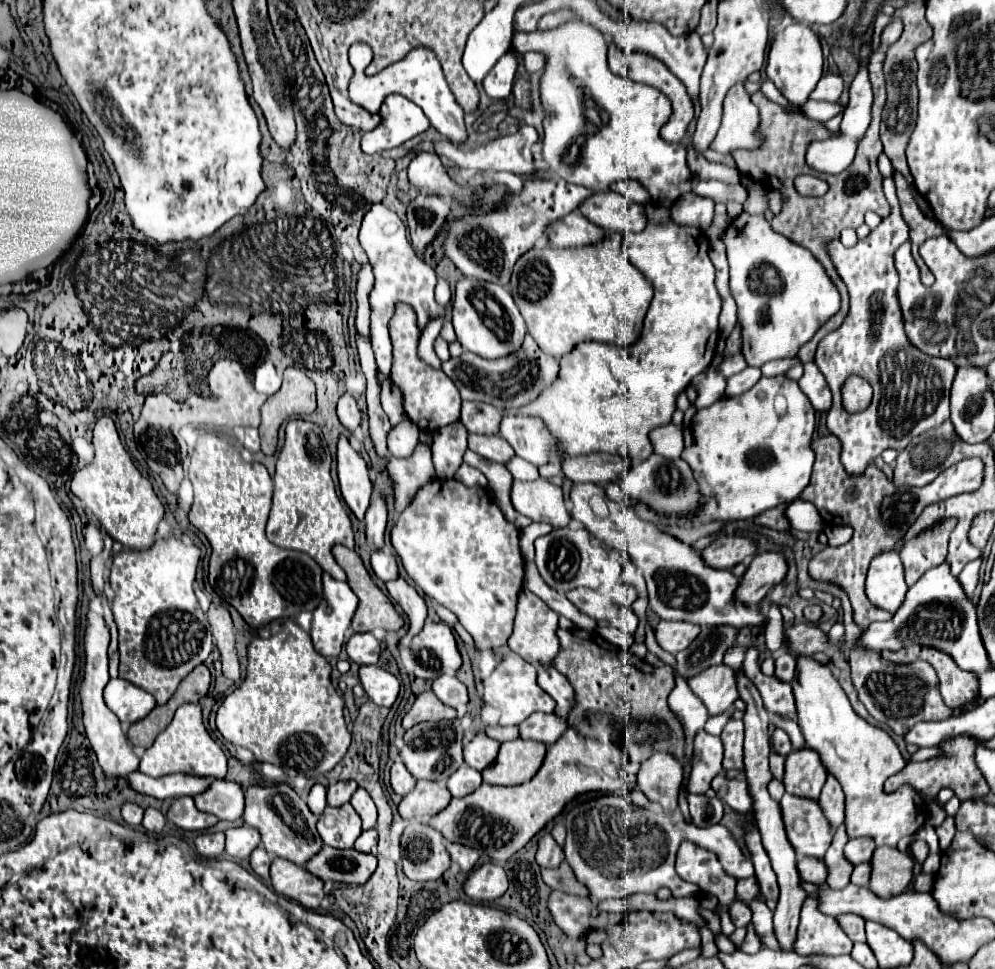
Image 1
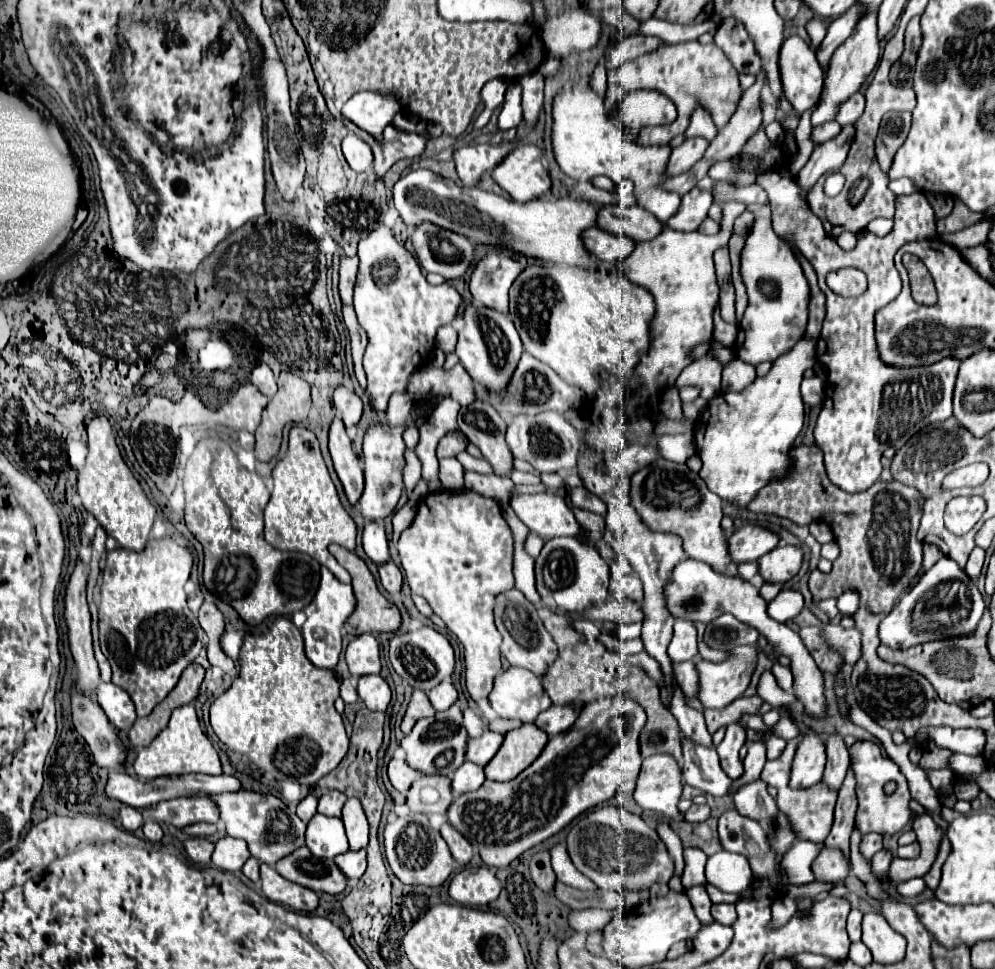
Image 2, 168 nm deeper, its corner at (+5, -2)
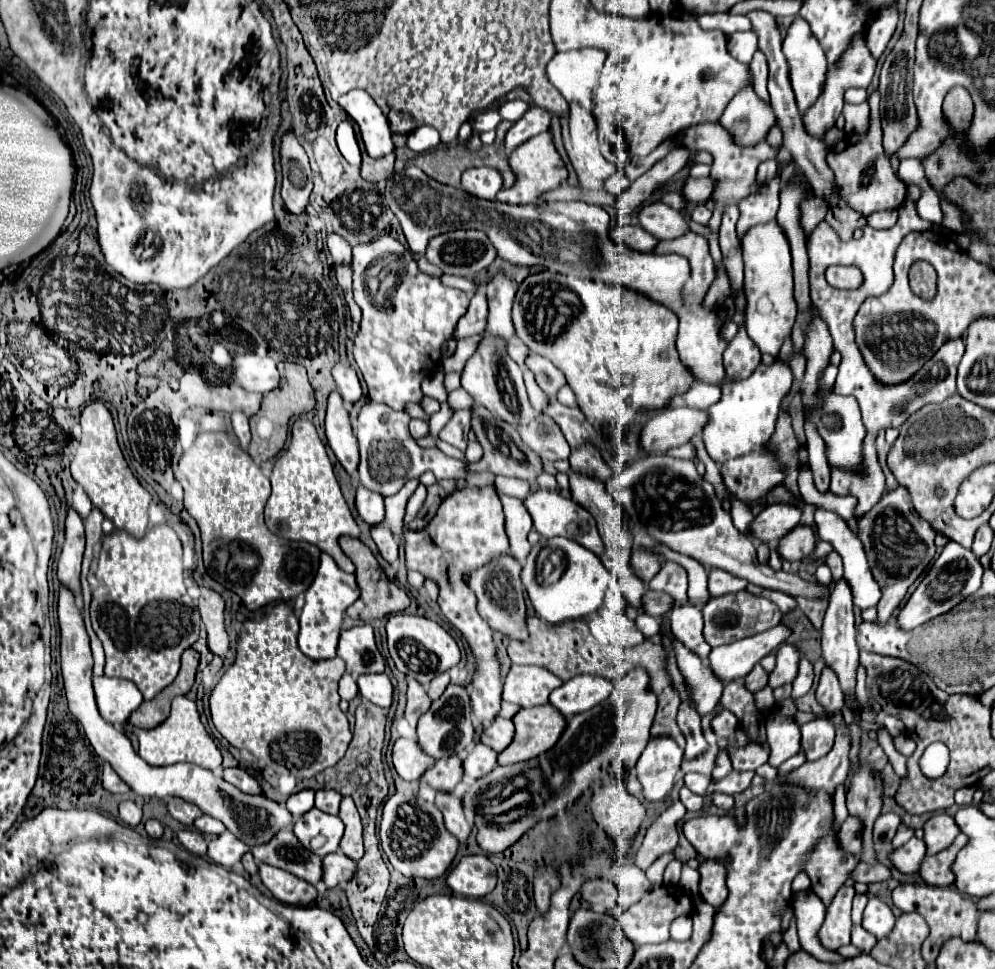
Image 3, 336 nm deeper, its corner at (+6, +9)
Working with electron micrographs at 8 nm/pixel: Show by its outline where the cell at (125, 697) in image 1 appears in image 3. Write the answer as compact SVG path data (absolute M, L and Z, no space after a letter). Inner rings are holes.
M94 677L94 693L100 715L112 725L126 725L130 713L142 703L142 693L126 679Z

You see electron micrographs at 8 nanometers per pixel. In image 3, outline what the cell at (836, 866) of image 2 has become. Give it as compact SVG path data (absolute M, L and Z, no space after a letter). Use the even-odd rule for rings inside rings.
M848 817L842 823L842 827L836 833L836 843L840 845L840 849L844 849L844 853L852 853L852 855L860 853L860 843L862 843L860 831L862 831L862 825L856 817Z

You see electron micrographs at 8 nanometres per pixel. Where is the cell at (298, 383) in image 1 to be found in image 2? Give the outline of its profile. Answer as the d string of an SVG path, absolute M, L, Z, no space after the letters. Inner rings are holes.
M281 372L279 374L279 390L277 394L271 398L271 402L267 404L267 408L263 410L263 420L259 424L259 428L255 430L255 458L259 462L269 462L281 448L281 440L283 440L283 426L287 422L301 422L307 418L311 410L311 394L309 394L309 384L291 374L291 372Z

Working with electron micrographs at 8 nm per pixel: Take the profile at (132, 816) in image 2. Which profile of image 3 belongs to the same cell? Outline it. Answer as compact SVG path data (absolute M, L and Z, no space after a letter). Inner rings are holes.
M122 801L120 803L120 819L130 825L130 827L136 827L142 819L142 807L134 801Z

